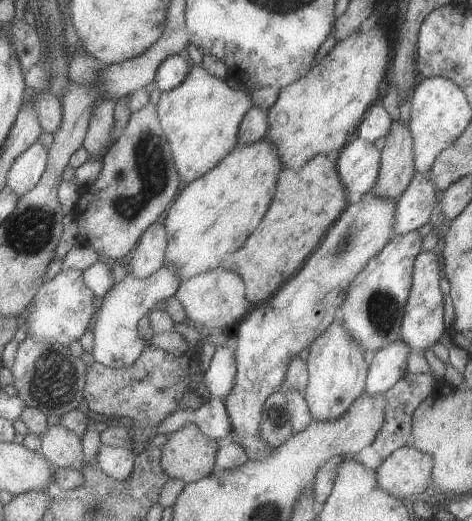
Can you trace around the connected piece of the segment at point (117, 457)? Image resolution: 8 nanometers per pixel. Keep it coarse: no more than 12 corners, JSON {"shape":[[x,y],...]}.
{"shape":[[104,443],[96,461],[118,481],[130,476],[136,463],[129,449]]}

